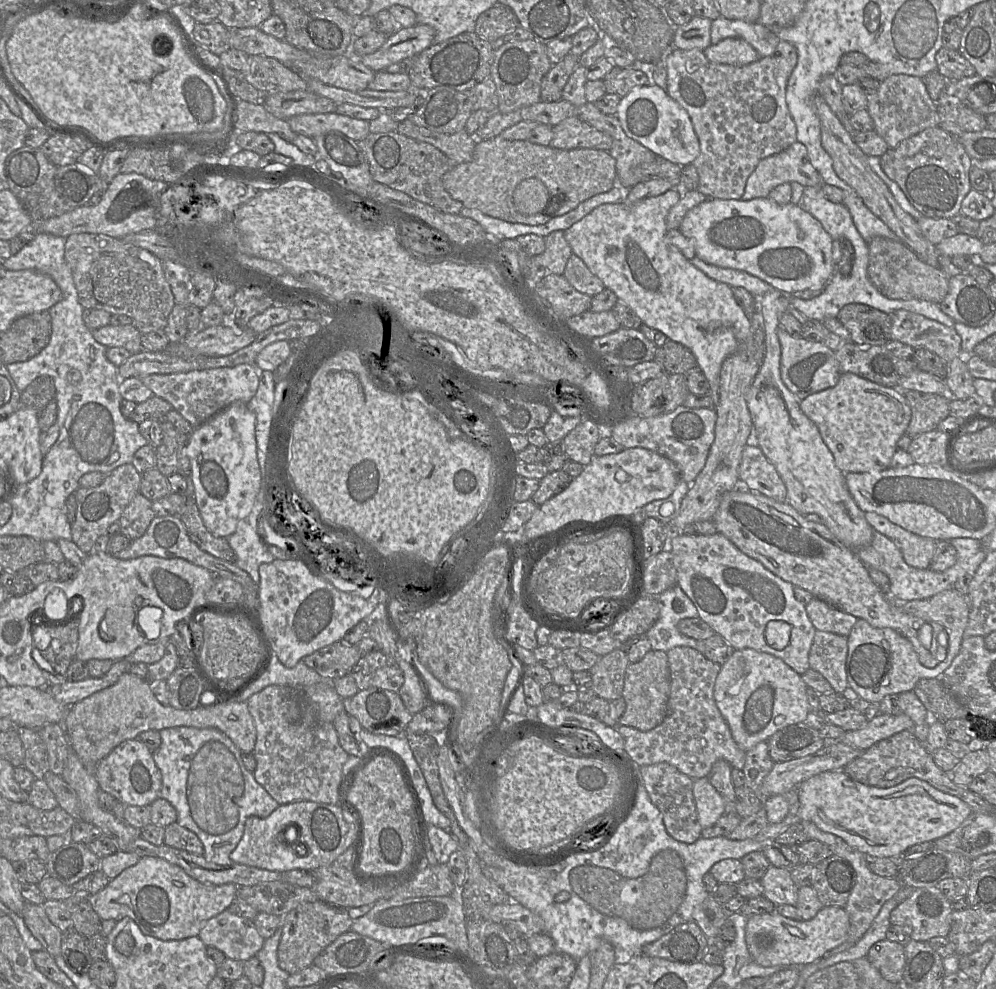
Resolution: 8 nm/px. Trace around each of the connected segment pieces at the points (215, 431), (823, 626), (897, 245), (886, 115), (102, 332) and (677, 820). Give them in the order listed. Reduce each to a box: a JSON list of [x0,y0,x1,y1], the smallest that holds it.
[[187,402,262,538],[806,597,857,637],[868,237,949,304],[866,75,939,148],[92,324,141,354],[640,763,703,843]]

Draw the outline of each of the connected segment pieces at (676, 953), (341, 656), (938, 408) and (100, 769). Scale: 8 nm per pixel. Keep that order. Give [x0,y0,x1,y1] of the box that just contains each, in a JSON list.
[[641,920,708,964],[302,639,360,679],[902,392,951,439],[95,739,161,806]]

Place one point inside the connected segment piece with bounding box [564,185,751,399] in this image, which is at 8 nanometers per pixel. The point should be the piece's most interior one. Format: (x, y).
(625, 245)

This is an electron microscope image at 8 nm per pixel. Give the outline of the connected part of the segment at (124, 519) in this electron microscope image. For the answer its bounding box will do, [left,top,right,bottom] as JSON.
[119,492,155,540]

